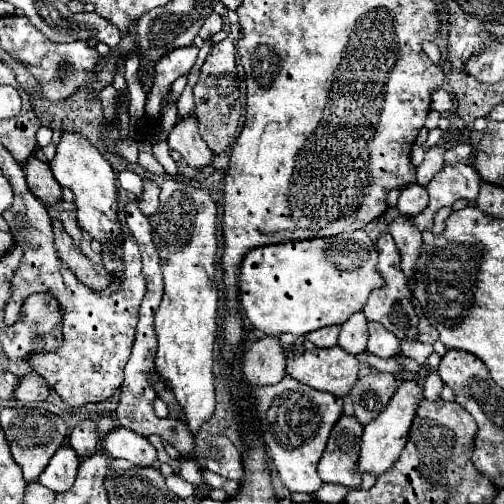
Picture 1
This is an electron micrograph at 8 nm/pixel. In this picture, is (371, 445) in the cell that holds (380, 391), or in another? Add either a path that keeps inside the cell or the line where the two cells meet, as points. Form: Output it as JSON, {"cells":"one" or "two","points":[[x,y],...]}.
{"cells":"two","points":[[364,427],[372,422],[374,418],[377,418],[378,414],[382,413],[382,410],[386,409],[390,400],[394,397],[400,382]]}

